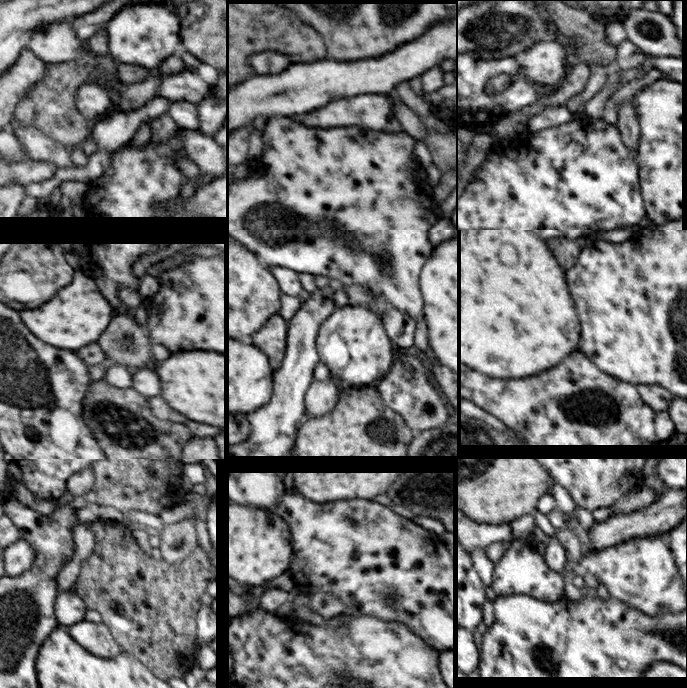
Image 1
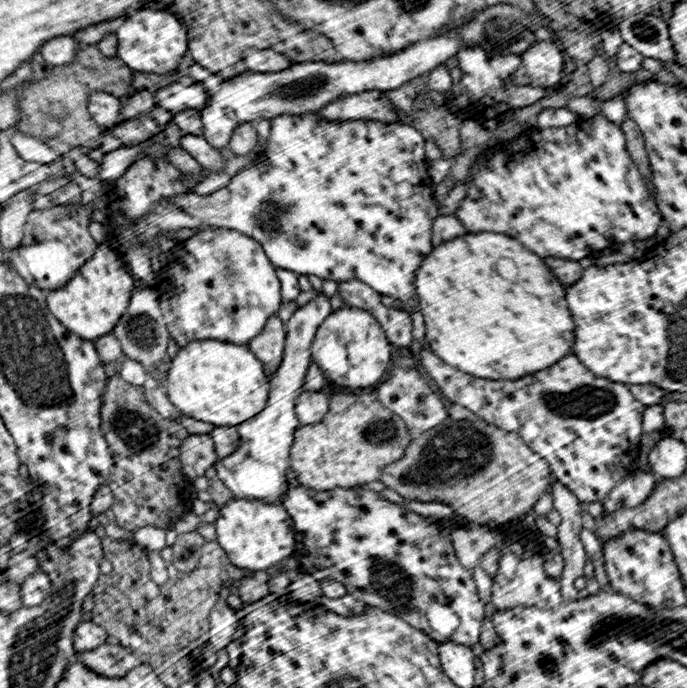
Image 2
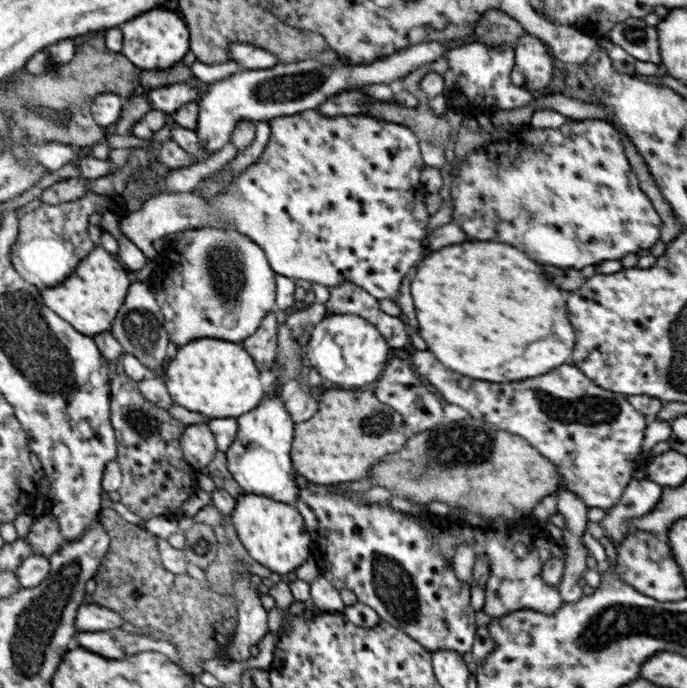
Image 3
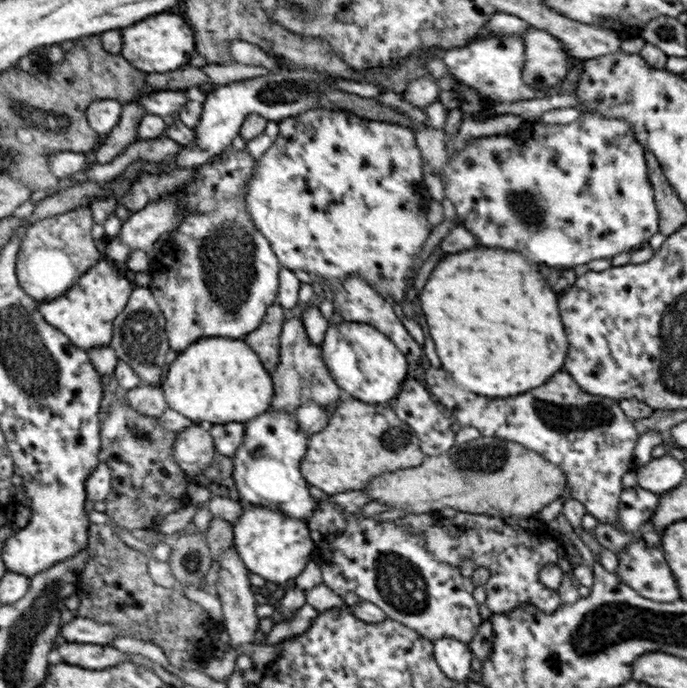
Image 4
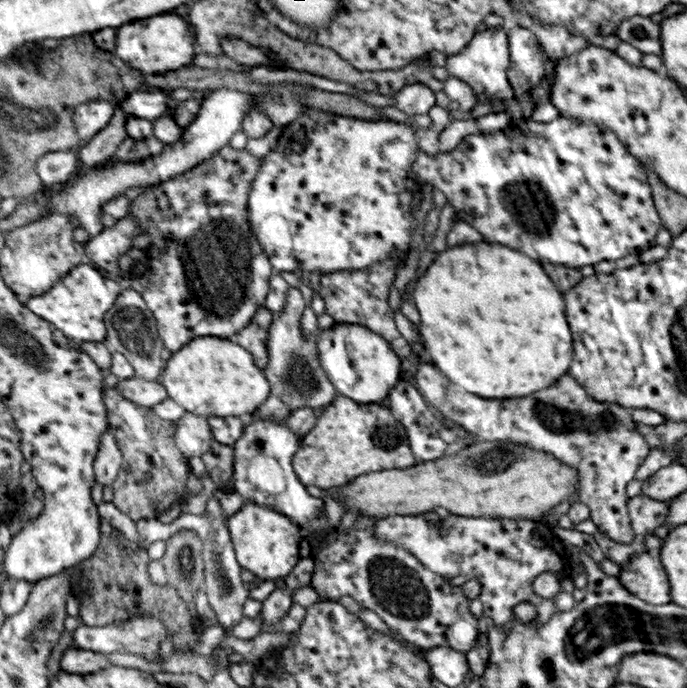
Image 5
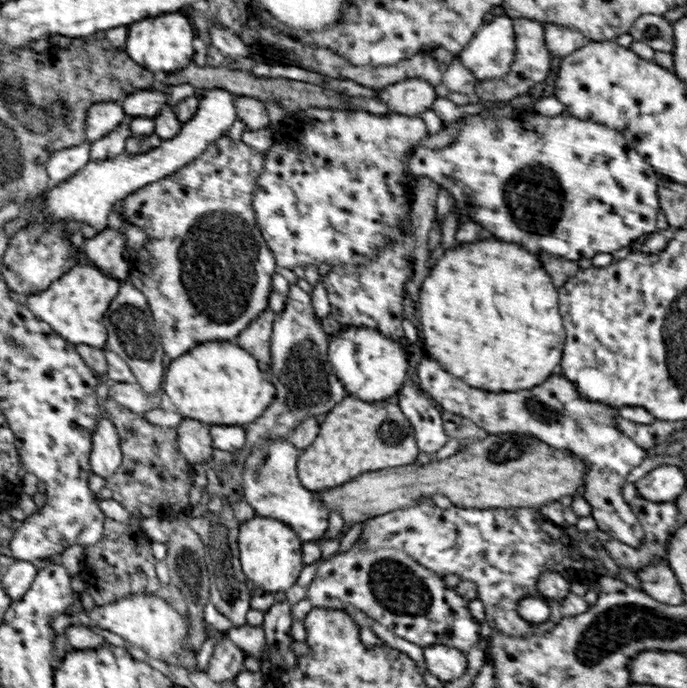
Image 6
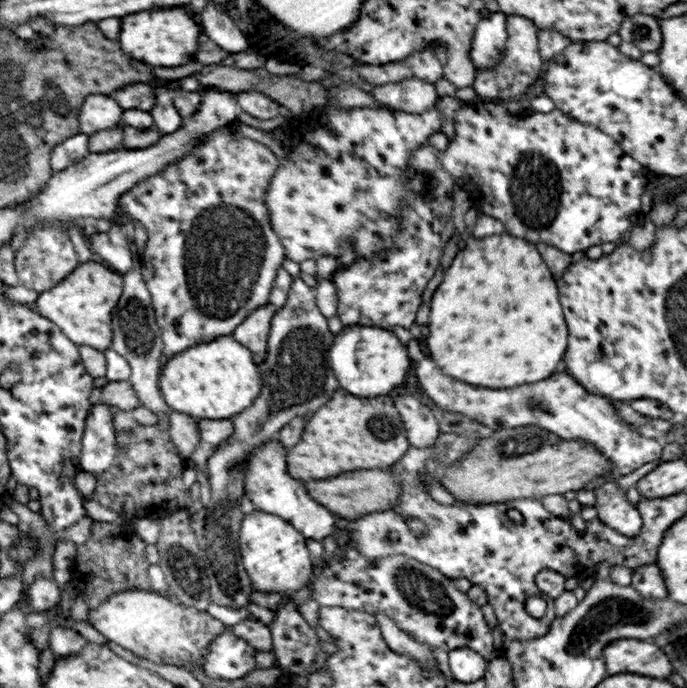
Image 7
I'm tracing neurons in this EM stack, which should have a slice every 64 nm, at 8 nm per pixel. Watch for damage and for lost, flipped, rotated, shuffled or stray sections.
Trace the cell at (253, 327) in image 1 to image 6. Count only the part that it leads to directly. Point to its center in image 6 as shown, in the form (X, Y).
(207, 272)

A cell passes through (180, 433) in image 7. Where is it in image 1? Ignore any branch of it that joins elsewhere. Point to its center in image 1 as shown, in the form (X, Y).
(199, 458)

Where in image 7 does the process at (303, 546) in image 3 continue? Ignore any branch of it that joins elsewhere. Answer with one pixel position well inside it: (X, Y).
(274, 553)

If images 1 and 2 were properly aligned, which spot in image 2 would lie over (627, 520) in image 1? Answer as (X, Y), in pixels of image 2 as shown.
(624, 509)

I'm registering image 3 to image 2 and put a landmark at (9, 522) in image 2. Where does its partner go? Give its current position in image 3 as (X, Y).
(16, 505)

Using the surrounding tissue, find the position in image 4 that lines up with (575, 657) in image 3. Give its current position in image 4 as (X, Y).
(572, 654)

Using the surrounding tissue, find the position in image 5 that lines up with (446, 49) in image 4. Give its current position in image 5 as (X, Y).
(443, 51)

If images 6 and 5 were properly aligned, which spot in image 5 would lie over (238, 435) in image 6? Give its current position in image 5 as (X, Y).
(232, 427)

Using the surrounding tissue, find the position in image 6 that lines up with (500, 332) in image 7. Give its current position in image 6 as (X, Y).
(494, 336)

